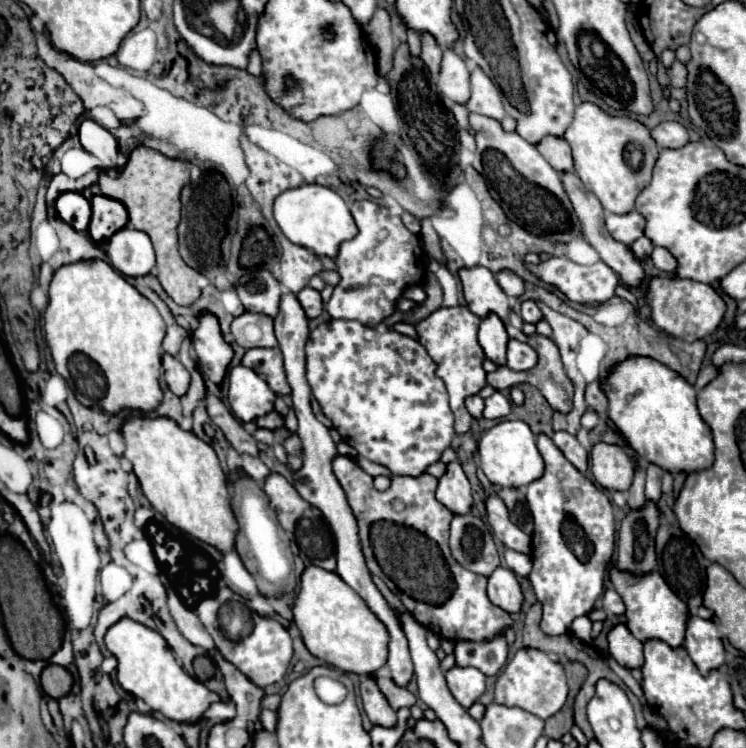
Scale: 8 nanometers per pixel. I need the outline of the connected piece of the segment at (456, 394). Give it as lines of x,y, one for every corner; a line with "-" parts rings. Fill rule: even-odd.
460,306
460,324
446,324
454,316
446,310
436,310
432,312
424,322
416,326
420,344
428,350
432,360
438,366
438,376
444,380
446,390
450,394
450,408
456,418
456,432
464,434
470,430
472,416
464,408
464,398
478,394
480,388
486,386
486,372
482,368
482,360
486,358
480,344
478,344
478,328
480,328
480,318
472,314
466,306

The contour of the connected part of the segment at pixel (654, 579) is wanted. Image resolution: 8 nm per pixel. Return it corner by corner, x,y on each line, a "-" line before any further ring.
612,568
610,580
614,584
614,590
622,596
626,604
626,626
628,630
642,642
646,640
662,640
672,648
684,646
686,638
686,624
688,624
688,606
670,590
670,586
664,582
664,578
658,572
648,572
642,576
636,576
632,572

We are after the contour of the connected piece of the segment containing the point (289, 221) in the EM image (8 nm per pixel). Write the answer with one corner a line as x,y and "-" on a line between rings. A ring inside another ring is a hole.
302,184
300,188
282,192
274,202
274,218
290,242
332,260
338,256
340,244
358,234
356,222
342,196
320,184

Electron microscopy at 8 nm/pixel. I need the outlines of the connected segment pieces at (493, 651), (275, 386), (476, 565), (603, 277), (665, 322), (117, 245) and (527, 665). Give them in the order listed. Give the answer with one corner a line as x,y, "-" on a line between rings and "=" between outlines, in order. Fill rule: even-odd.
502,636
484,640
484,642
462,640
462,642
456,642
454,656
456,656
456,664
462,668
472,666
472,668
478,668
484,676
496,676
500,668
506,664
508,644
=
252,348
246,352
242,364
266,380
276,394
290,394
280,348
=
474,514
454,516
450,526
450,550
460,566
474,574
490,576
500,566
492,534
=
550,258
546,262
524,264
524,266
542,282
556,286
572,302
598,302
598,304
602,304
614,296
614,290
618,286
618,276
604,262
596,262
592,266
580,266
580,264
566,260
566,258
=
652,278
646,288
646,298
652,306
654,324
658,328
666,330
668,334
682,338
682,340
688,340
688,342
712,334
720,326
722,314
726,310
720,294
712,286
702,284
702,282
694,282
694,280
=
130,224
116,232
108,242
110,264
124,276
146,276
154,270
154,248
144,232
136,232
=
522,648
516,652
512,662
504,668
504,672
496,680
496,702
504,706
518,706
534,716
548,718
556,714
568,696
568,686
566,686
566,674
560,662
552,660
546,652
536,650
536,648

